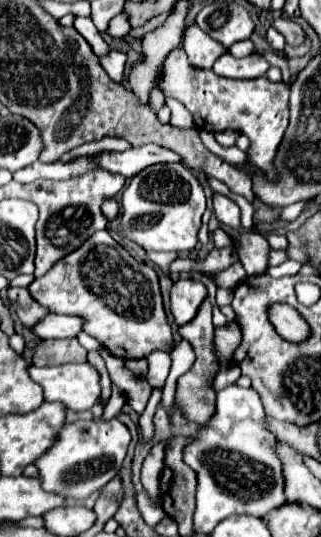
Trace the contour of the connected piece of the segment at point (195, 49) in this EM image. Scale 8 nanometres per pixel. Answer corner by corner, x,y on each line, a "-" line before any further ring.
196,22
186,28
182,46
184,46
186,54
188,54
190,64
198,66
198,68
212,68
214,60
228,52
226,46
222,46
220,42
216,42
214,38
210,38
206,32
202,32
196,26

